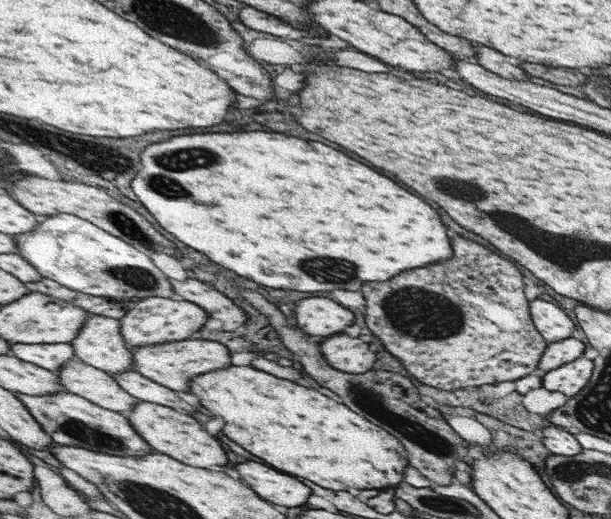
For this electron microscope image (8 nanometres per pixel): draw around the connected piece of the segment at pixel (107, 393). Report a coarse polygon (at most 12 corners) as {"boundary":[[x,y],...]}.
{"boundary":[[78,358],[56,373],[63,390],[122,414],[134,410],[112,374]]}

